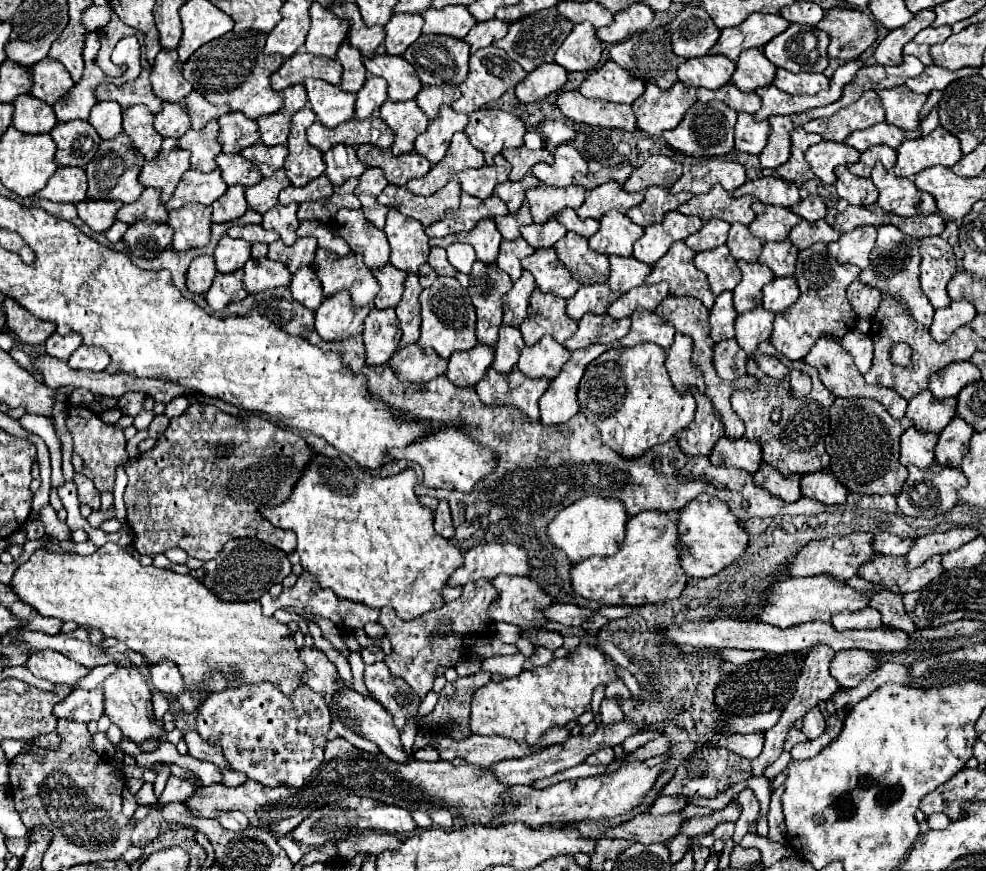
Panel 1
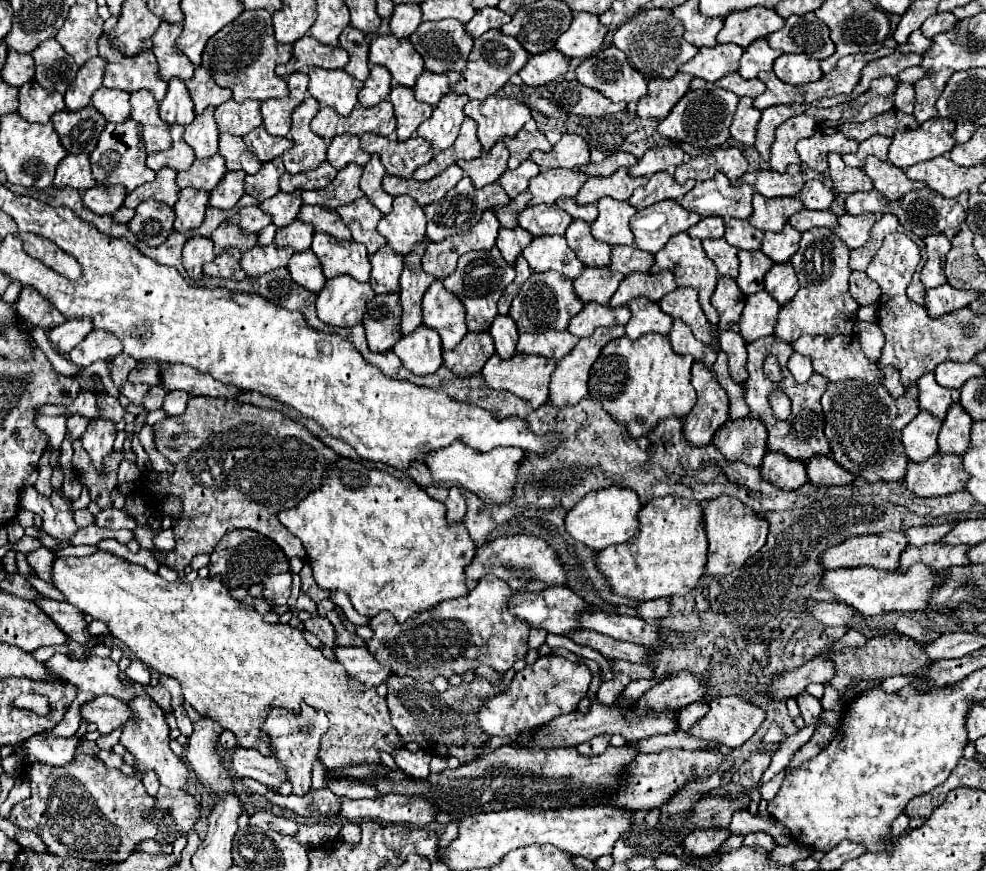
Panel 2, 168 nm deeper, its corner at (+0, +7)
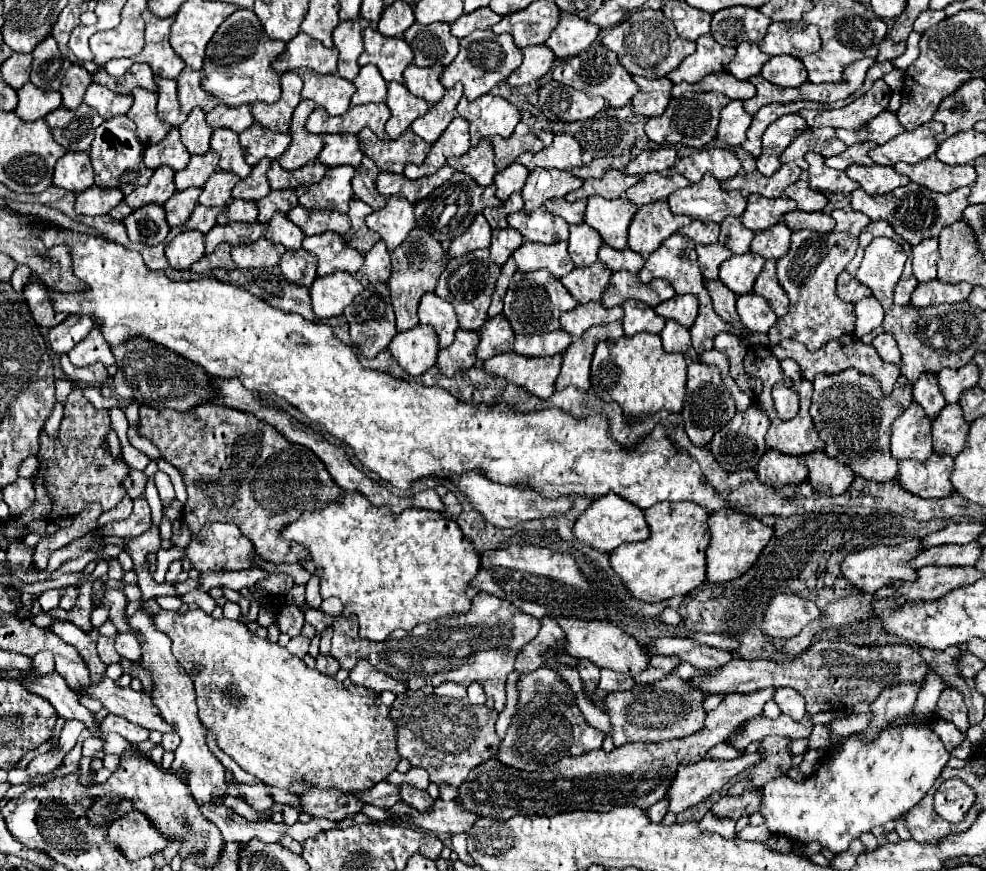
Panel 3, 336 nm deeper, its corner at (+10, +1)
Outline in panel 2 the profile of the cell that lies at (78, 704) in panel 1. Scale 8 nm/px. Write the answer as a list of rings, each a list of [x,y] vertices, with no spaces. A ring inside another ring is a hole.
[[[100,695],[94,701],[82,705],[82,717],[88,723],[96,723],[100,733],[112,733],[132,717],[132,709],[116,697]]]

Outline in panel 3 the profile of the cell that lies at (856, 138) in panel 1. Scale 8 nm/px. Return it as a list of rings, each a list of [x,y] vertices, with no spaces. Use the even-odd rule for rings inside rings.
[[[882,111],[878,117],[870,119],[860,129],[854,129],[854,131],[836,129],[836,137],[840,141],[844,141],[846,145],[854,145],[854,143],[862,143],[862,141],[874,141],[878,145],[884,145],[888,139],[896,137],[902,131],[904,131],[904,127],[896,119],[896,115],[890,111]]]

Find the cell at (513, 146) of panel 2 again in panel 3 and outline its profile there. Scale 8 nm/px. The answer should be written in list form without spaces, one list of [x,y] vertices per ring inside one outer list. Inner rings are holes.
[[[512,133],[506,139],[504,137],[494,137],[492,139],[492,147],[494,147],[494,153],[496,153],[494,163],[496,163],[498,171],[502,171],[508,165],[512,165],[518,159],[518,155],[522,155],[526,151],[538,153],[538,151],[544,149],[542,141],[538,137],[534,137],[532,133],[530,135],[516,135],[516,133]]]

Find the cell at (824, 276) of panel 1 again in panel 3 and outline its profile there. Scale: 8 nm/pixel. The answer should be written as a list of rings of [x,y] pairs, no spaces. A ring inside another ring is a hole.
[[[810,229],[792,233],[790,251],[776,261],[778,279],[790,297],[790,307],[788,313],[780,317],[768,331],[770,347],[774,347],[784,337],[790,337],[800,341],[808,351],[816,351],[824,343],[842,335],[850,335],[854,331],[854,305],[842,301],[836,295],[836,277],[856,255],[856,247],[858,239],[854,239],[852,235],[816,233]]]

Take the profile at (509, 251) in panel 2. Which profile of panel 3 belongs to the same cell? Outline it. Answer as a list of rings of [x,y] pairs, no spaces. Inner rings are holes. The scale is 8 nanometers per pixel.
[[[512,227],[492,229],[490,257],[492,257],[498,265],[504,265],[506,259],[512,255],[512,251],[518,249],[522,243],[524,243],[522,235],[520,235],[516,229],[512,229]]]

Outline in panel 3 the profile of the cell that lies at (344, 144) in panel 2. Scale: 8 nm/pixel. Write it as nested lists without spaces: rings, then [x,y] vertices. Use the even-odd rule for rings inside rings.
[[[334,133],[334,135],[324,135],[324,147],[318,159],[326,167],[338,167],[338,165],[358,167],[358,163],[362,161],[362,151],[354,135]]]

